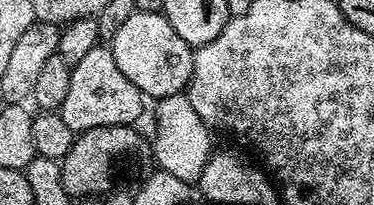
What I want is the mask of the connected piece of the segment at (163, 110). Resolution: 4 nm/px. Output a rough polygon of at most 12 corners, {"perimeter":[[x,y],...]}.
{"perimeter":[[186,94],[155,106],[158,169],[198,184],[211,128]]}

